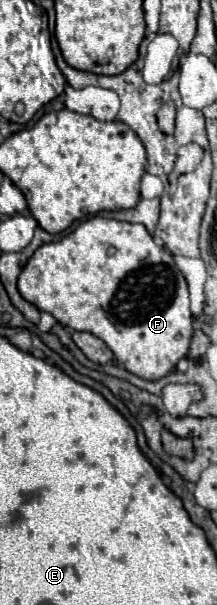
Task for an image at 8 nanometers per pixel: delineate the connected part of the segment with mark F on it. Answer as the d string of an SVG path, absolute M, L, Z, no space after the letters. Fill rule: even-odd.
M103 216L81 222L71 234L35 250L19 276L17 288L27 302L53 314L69 330L91 332L101 338L115 352L115 360L139 378L159 380L167 376L189 352L193 316L189 310L187 280L175 266L173 254L159 246L143 224Z

